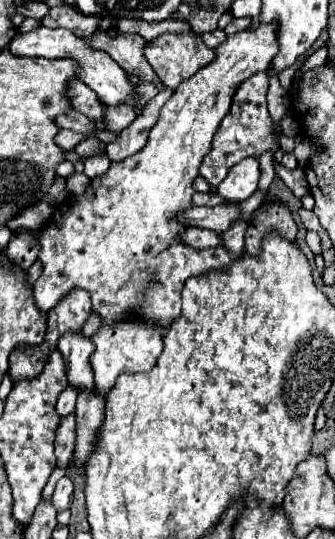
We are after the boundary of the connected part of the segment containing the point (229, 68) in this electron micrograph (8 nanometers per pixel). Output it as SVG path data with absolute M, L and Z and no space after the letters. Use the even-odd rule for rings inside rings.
M258 24L256 28L246 28L246 30L238 32L238 34L226 36L226 40L216 48L216 58L214 58L208 66L200 68L192 78L188 78L186 82L182 82L182 84L174 90L172 98L162 106L160 116L158 116L158 122L156 122L154 128L150 130L148 144L146 144L140 152L136 152L134 156L128 156L128 158L124 158L124 160L120 160L120 162L112 162L112 166L108 168L108 172L102 174L102 176L98 176L98 178L94 178L82 196L70 196L70 198L66 198L66 200L54 210L54 214L52 214L48 226L44 226L42 232L38 234L38 240L40 240L40 256L38 256L38 260L42 260L44 268L42 268L40 278L38 278L36 284L34 284L34 300L36 300L36 306L38 306L42 312L52 310L52 308L60 302L60 298L62 298L64 294L68 294L72 288L82 288L82 290L88 290L88 292L90 292L90 296L92 296L92 310L98 312L102 320L110 322L110 320L118 320L118 318L126 318L126 316L144 318L146 322L158 322L158 320L160 320L160 324L164 324L164 326L162 326L162 334L166 334L166 330L170 328L172 320L180 316L180 294L182 294L184 282L186 282L190 276L204 274L204 272L208 272L208 270L212 270L212 268L226 268L226 266L232 262L232 256L230 256L230 252L228 252L224 246L208 248L208 250L196 250L196 248L184 246L184 244L178 240L178 234L180 234L182 230L186 230L186 226L182 226L180 222L176 222L176 216L178 216L182 210L186 210L186 208L192 206L192 194L194 194L192 182L194 182L194 178L198 176L198 168L200 168L200 164L202 164L202 158L206 156L206 152L210 152L210 142L212 142L214 132L218 130L222 118L230 112L230 104L232 104L232 96L234 96L236 88L238 88L246 78L250 78L252 74L262 72L262 70L268 70L270 60L274 58L274 52L278 52L278 40L274 40L274 24Z

